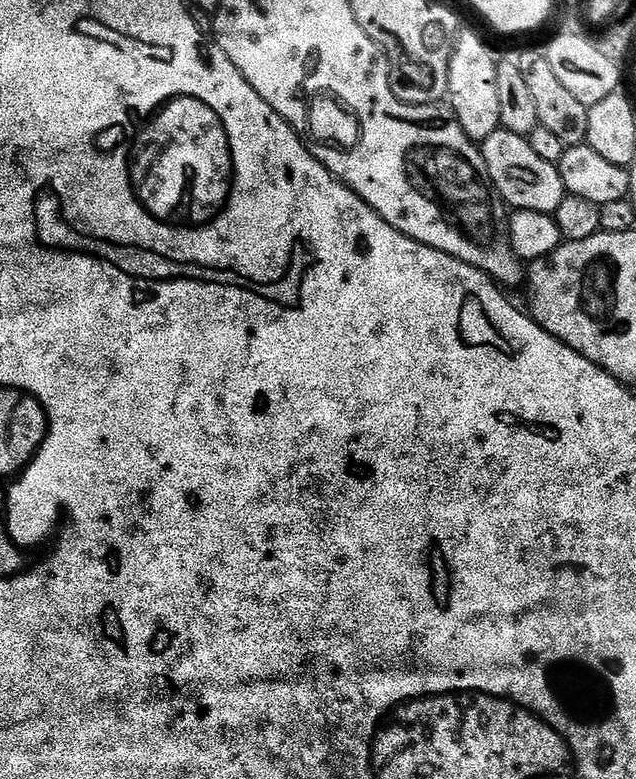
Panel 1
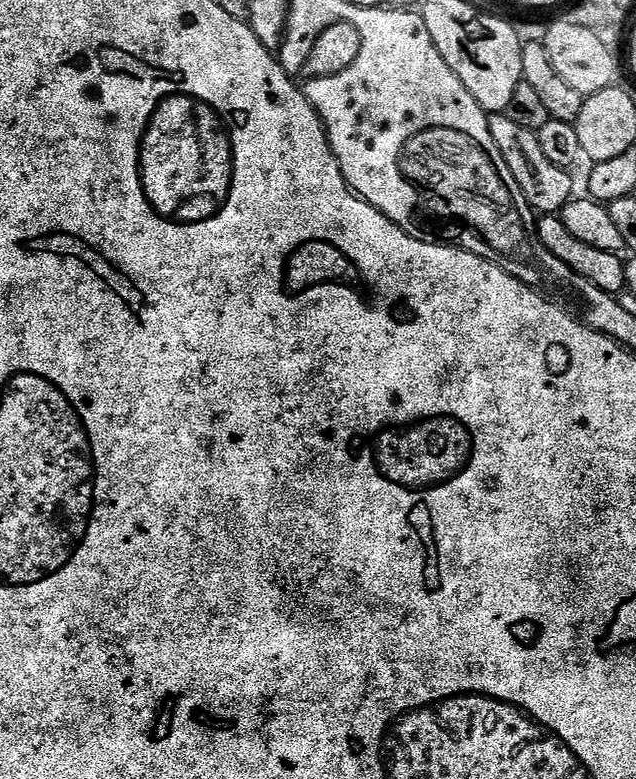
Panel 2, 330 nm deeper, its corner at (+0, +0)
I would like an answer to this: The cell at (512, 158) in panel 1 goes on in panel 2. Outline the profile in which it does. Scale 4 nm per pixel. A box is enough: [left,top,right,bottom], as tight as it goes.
[488,114,574,214]

